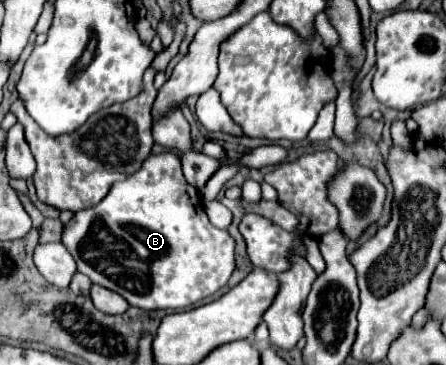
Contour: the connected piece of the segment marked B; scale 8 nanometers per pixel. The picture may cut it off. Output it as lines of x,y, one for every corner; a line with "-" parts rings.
167,152
167,154
157,154
157,156
149,156
149,158
143,162
143,166
139,168
139,172
131,174
127,180
123,180
123,182
119,182
119,184
113,184
113,186
111,186
111,192
109,192
97,206
77,212
77,214
67,222
67,226
63,228
63,244
67,246
67,250
71,252
71,256
75,258
79,272
85,274
85,276
89,276
91,284
109,288
109,290
121,294
131,306
143,308
143,310
163,310
163,308
177,310
177,308
191,306
191,304
199,302
201,298
207,298
207,296
215,294
219,288
223,288
223,286
227,284
227,280
231,278
233,270
235,270
235,240
229,236
227,230
219,230
219,228
215,228
215,226
209,222
209,218
207,218
205,210
203,210
203,200
201,200
199,192
185,182
179,156
177,156
177,154
171,154
171,152

